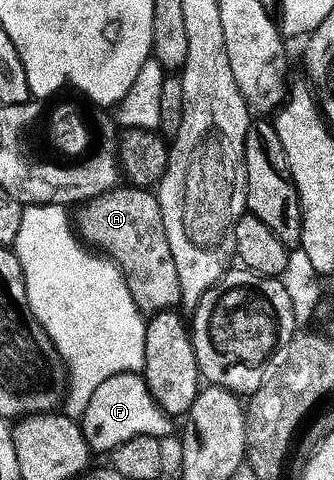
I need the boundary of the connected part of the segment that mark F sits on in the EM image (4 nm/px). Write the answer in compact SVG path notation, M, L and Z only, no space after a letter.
M124 373L115 375L115 379L107 379L107 383L103 383L99 391L95 391L95 396L91 398L91 407L87 407L79 424L94 454L112 454L114 449L136 437L165 438L172 437L175 433L174 418L168 417L159 407L159 403L155 403L141 373Z

